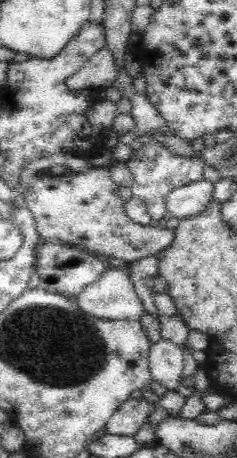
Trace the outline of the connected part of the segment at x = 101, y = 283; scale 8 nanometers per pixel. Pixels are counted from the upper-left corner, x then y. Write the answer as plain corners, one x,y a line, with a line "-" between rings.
127,265
109,268
73,299
89,316
108,322
137,323
144,312
143,303
129,280

